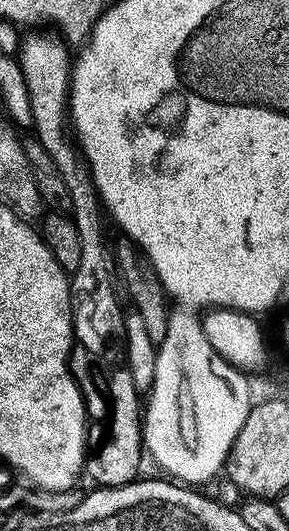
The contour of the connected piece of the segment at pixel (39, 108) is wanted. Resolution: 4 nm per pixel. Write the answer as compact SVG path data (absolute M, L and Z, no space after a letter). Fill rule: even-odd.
M31 31L31 33L22 38L17 60L21 71L25 75L25 83L31 92L31 119L30 124L35 125L33 137L45 147L57 168L61 171L61 176L65 179L65 186L68 188L69 195L72 196L73 207L69 214L77 223L77 232L81 234L81 264L77 267L75 273L70 274L71 283L71 328L73 330L74 340L91 357L96 357L105 368L107 373L107 390L109 397L119 397L119 417L110 417L115 421L115 433L119 433L119 441L127 445L131 437L123 437L123 433L135 433L135 425L127 425L131 417L141 409L141 397L135 388L131 378L131 370L127 367L127 339L125 336L125 309L119 299L116 287L111 286L111 277L113 281L113 253L109 248L109 241L103 238L103 217L105 221L105 210L103 202L99 200L99 192L95 189L95 184L91 178L91 168L87 166L87 161L76 142L73 140L69 129L69 94L71 92L71 66L72 58L67 58L68 46L64 44L58 36L46 37L46 32Z

